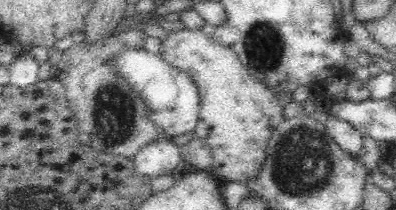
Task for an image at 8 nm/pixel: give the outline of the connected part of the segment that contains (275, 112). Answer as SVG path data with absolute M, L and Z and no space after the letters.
M184 29L169 32L169 35L161 39L161 42L160 59L191 75L199 89L200 114L193 137L199 138L205 148L210 150L213 157L211 172L217 177L227 178L228 182L243 183L248 181L245 178L255 178L266 157L265 149L269 135L277 129L281 121L284 121L283 104L267 87L248 75L248 72L241 66L238 56L230 48L224 47L203 31Z

